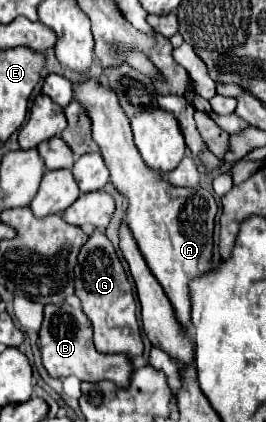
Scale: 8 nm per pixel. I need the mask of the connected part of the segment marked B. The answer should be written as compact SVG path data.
M46 305L44 321L40 327L40 353L42 365L50 373L50 377L78 377L80 381L112 381L118 387L126 387L130 383L132 363L126 355L102 355L96 353L92 343L92 325L82 309L74 309L70 305Z

